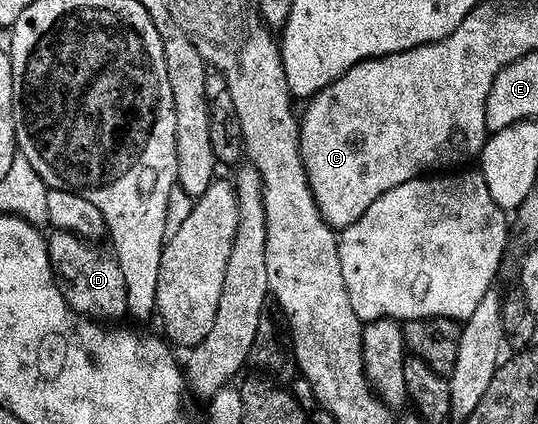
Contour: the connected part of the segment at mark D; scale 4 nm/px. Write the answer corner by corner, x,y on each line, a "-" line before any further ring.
56,230
51,234
47,242
52,268
72,311
100,322
108,322
111,316
125,315
128,312
126,277
115,255
99,252
94,245
84,241
87,239
83,235
71,230

